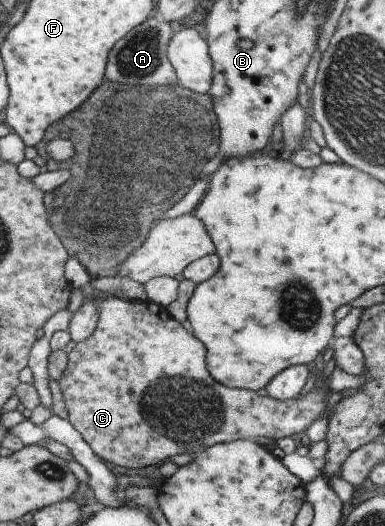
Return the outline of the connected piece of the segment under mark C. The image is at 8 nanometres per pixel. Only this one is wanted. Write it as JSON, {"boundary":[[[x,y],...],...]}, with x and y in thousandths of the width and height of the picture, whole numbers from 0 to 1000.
{"boundary":[[[223,540],[218,546],[218,561],[223,568],[249,568],[255,565],[255,584],[260,584],[260,606],[244,629],[244,637],[223,648],[200,650],[197,660],[179,671],[177,698],[161,721],[156,721],[156,740],[166,747],[166,762],[177,776],[177,797],[187,808],[208,821],[208,827],[234,844],[244,861],[270,873],[286,884],[306,888],[384,888],[390,884],[416,886],[436,878],[455,865],[473,861],[494,861],[514,865],[535,857],[540,850],[556,850],[574,842],[592,842],[595,838],[649,837],[670,838],[675,831],[696,831],[699,835],[732,835],[732,831],[758,831],[758,827],[779,827],[784,819],[795,819],[821,797],[842,793],[842,785],[868,785],[868,772],[857,774],[857,740],[849,740],[849,730],[842,738],[810,738],[797,751],[779,751],[769,759],[753,762],[717,762],[706,755],[670,751],[662,743],[639,740],[592,740],[592,734],[566,728],[545,705],[535,702],[535,660],[530,652],[514,644],[504,633],[488,633],[473,614],[444,599],[434,586],[421,584],[416,578],[395,574],[390,568],[371,570],[319,570],[306,568],[270,568],[260,565],[260,553],[244,542]]]}

